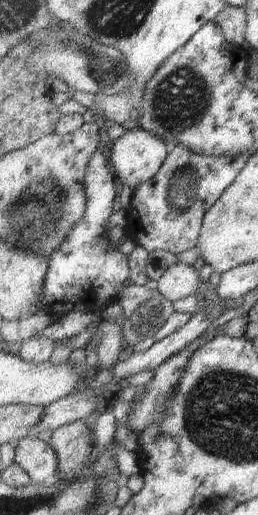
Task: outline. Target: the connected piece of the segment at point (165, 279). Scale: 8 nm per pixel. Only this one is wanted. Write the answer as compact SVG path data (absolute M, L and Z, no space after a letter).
M181 262L169 267L163 277L158 279L158 290L172 302L199 293L202 286L203 283L197 269Z

